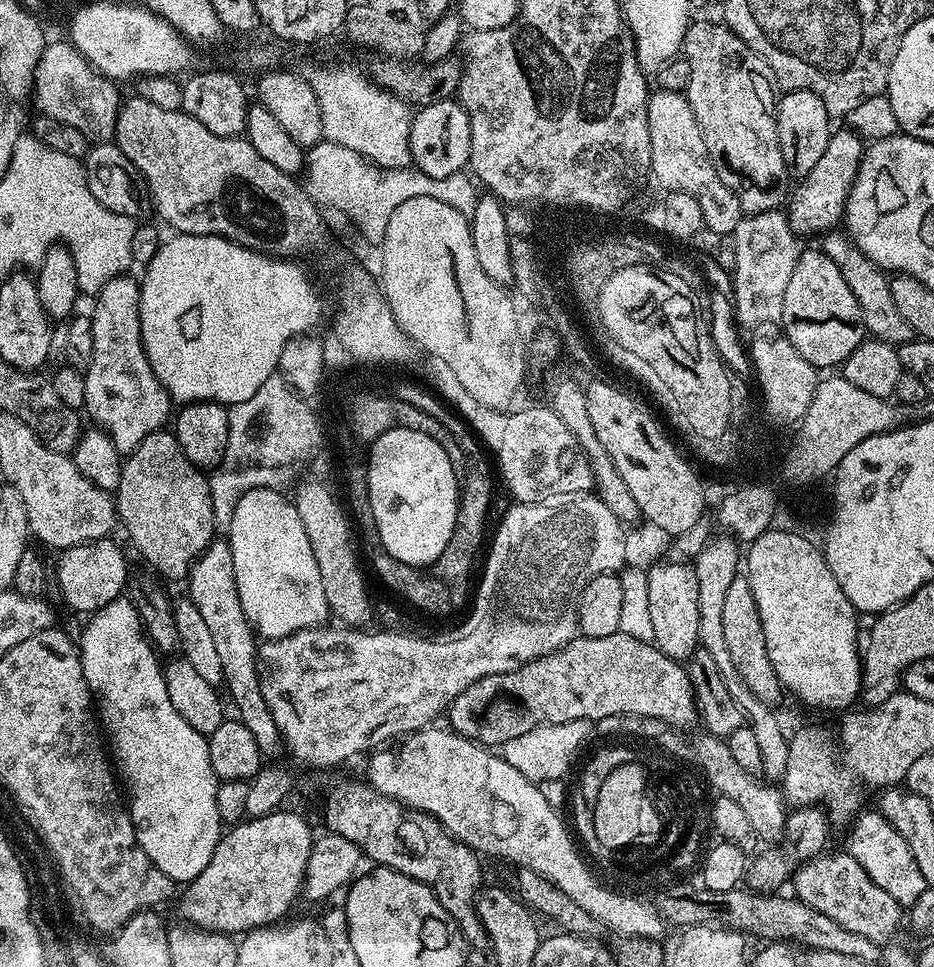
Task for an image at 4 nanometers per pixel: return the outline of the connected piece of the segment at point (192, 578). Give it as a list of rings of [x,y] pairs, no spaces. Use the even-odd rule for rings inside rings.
[[[214,538],[206,546],[206,550],[192,564],[186,577],[186,594],[198,606],[198,614],[206,622],[211,637],[214,638],[215,649],[218,650],[224,675],[223,687],[228,688],[232,700],[236,703],[238,718],[254,734],[258,742],[261,757],[276,756],[286,748],[284,737],[280,735],[274,722],[274,714],[270,714],[270,706],[266,706],[266,698],[262,698],[260,689],[260,673],[258,671],[258,637],[251,622],[242,610],[242,598],[238,598],[238,582],[234,578],[234,554],[227,539]]]

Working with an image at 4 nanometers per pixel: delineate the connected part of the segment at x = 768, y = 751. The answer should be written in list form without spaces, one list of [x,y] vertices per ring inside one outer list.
[[[710,539],[707,546],[694,558],[698,578],[699,647],[704,648],[706,654],[710,654],[710,658],[714,658],[718,672],[722,674],[722,680],[726,682],[726,688],[730,690],[730,696],[734,698],[734,702],[738,702],[738,706],[745,714],[747,727],[752,728],[754,738],[758,738],[758,750],[762,750],[760,772],[768,775],[769,777],[765,777],[769,781],[776,782],[786,774],[789,737],[786,732],[784,736],[784,728],[780,725],[779,718],[772,713],[775,711],[769,705],[758,702],[758,698],[754,698],[754,694],[750,694],[750,686],[746,686],[746,682],[742,682],[742,676],[738,674],[738,670],[734,670],[734,661],[731,660],[730,650],[726,647],[722,614],[729,587],[734,583],[734,578],[741,575],[742,572],[742,548],[735,539],[724,539],[728,540]]]

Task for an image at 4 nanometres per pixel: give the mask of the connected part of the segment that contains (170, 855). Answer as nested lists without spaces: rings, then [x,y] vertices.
[[[121,598],[110,602],[105,608],[91,613],[89,620],[92,621],[85,626],[84,637],[78,640],[80,661],[98,709],[99,723],[114,753],[119,779],[128,783],[128,792],[132,795],[130,811],[136,837],[150,862],[154,862],[162,874],[169,876],[177,885],[187,885],[189,880],[198,878],[198,874],[210,866],[222,835],[216,797],[218,781],[214,766],[210,766],[208,737],[194,730],[194,726],[190,726],[190,722],[186,722],[178,710],[174,710],[174,702],[170,702],[170,694],[166,694],[161,657],[152,647],[131,599]]]

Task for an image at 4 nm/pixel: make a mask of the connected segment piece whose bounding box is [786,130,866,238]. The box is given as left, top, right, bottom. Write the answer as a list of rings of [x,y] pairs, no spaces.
[[[851,130],[833,131],[829,145],[823,151],[822,158],[815,163],[814,168],[802,177],[800,184],[791,189],[790,199],[786,204],[788,225],[796,231],[797,237],[812,236],[815,232],[827,233],[835,229],[844,219],[844,207],[848,201],[850,190],[860,175],[860,166],[865,159],[865,141],[862,136]]]

